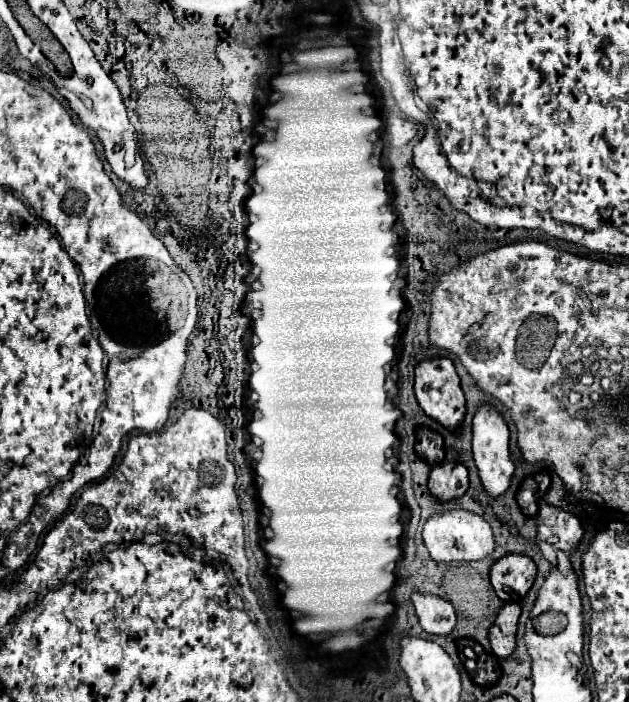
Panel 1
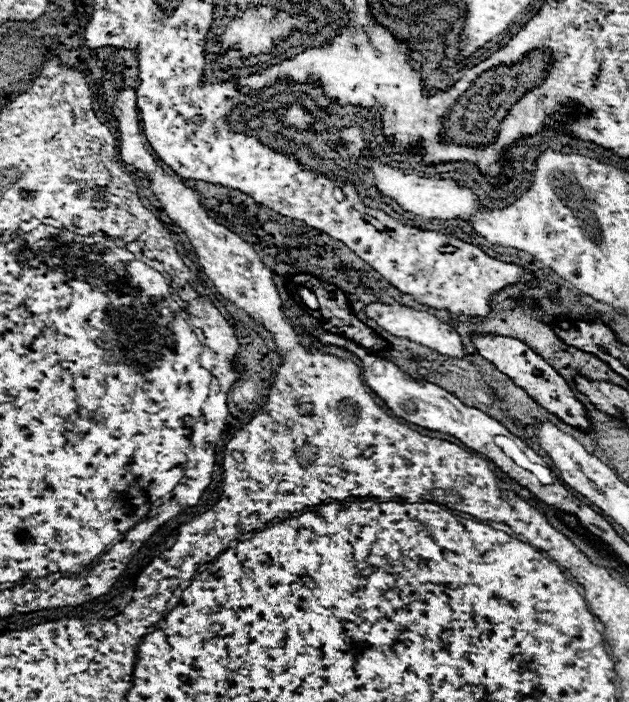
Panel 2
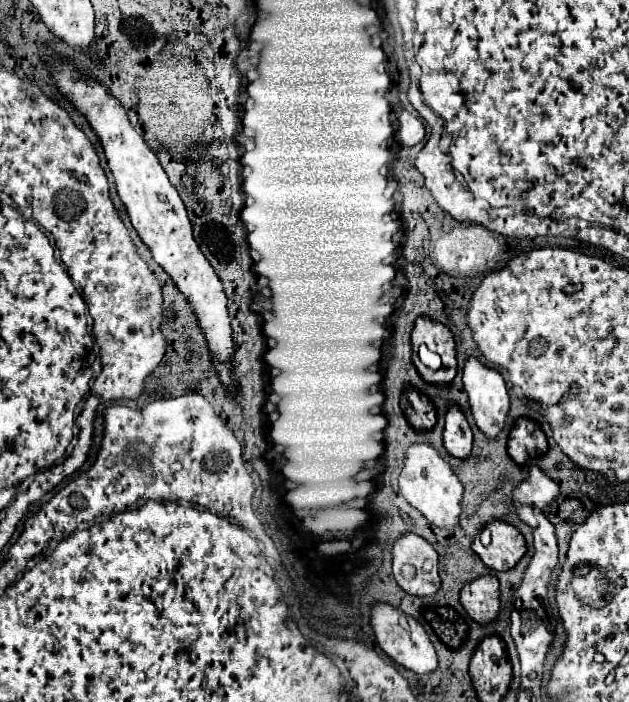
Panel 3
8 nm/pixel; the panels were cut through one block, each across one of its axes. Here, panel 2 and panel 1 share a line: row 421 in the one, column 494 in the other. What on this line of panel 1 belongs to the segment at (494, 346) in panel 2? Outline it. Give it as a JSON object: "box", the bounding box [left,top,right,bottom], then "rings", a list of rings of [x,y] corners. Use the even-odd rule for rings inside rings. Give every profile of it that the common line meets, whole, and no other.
{"box":[490,554,536,602],"rings":[[[506,554],[490,566],[490,582],[504,602],[520,602],[530,590],[534,576],[536,564],[524,554]]]}

